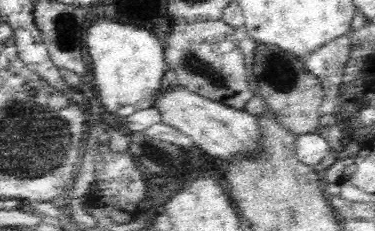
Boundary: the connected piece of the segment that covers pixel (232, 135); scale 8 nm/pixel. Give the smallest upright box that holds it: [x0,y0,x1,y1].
[151,86,260,160]

